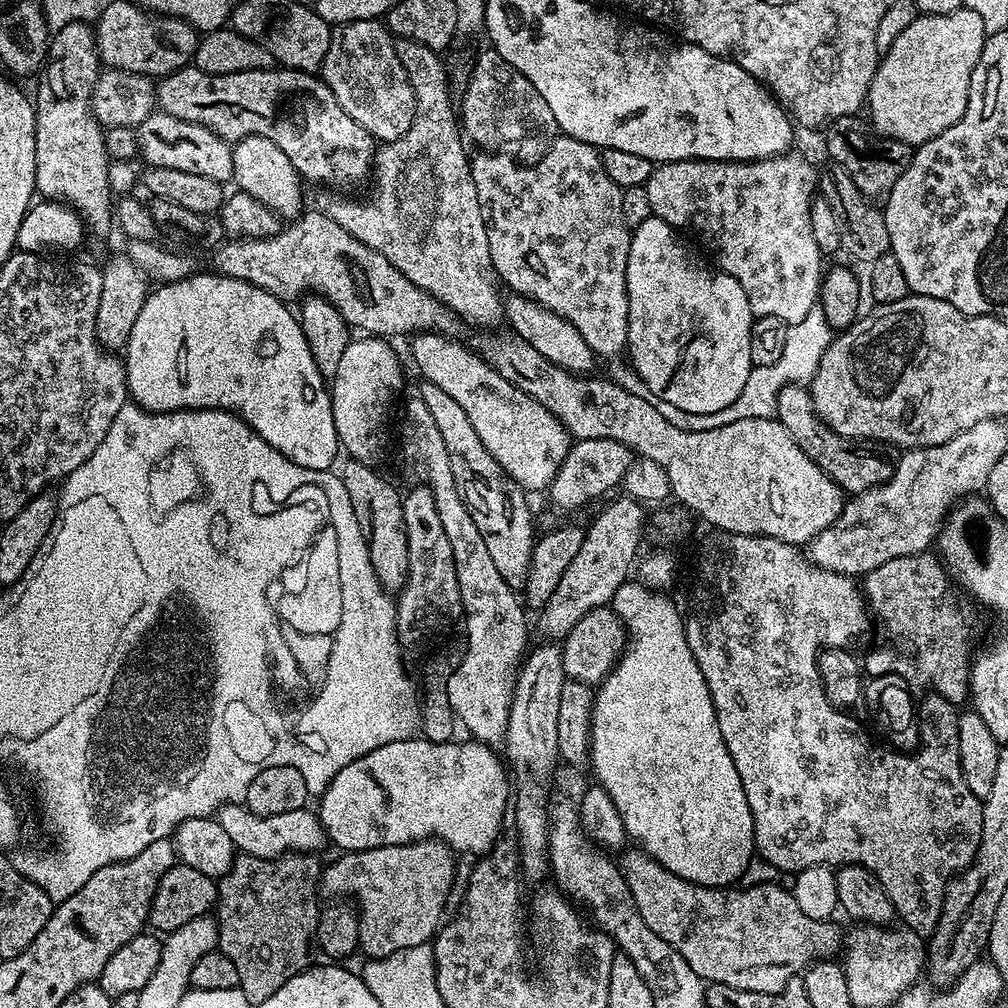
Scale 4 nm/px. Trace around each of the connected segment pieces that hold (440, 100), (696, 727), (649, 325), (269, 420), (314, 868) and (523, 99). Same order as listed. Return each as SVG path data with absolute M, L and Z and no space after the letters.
M397 39L395 45L416 103L410 130L406 130L402 138L381 143L375 151L374 175L370 180L372 193L368 201L332 200L326 207L326 214L338 222L346 234L382 254L410 283L445 304L457 317L501 323L504 314L502 295L496 289L497 281L490 275L490 246L482 210L478 206L478 190L474 190L470 156L464 153L465 141L458 125L458 114L452 110L454 92L449 85L449 69L444 69L441 53L418 42Z
M626 582L614 594L611 609L624 624L628 637L623 654L613 668L612 673L595 689L592 706L592 747L590 749L590 769L596 775L595 783L610 794L614 806L618 806L618 814L622 814L622 826L626 826L628 840L639 851L646 853L661 864L666 870L678 874L678 878L686 878L695 884L707 888L727 888L739 881L746 866L754 858L756 839L754 838L754 818L750 814L750 802L746 802L746 790L742 790L742 778L738 778L738 770L734 767L734 758L730 758L730 750L726 750L726 742L722 738L722 730L718 730L718 718L714 710L714 702L710 698L710 690L706 686L706 678L702 678L702 670L698 670L698 662L694 662L694 654L688 645L684 633L685 617L679 612L665 593L653 590L643 582Z
M652 215L642 222L642 226L631 229L632 241L630 242L630 254L626 258L626 294L628 295L628 346L626 356L629 356L631 367L640 375L642 381L649 390L662 402L671 402L673 406L679 406L690 414L715 414L718 410L726 410L730 402L742 394L742 386L746 386L746 378L750 378L753 367L750 362L750 330L754 319L750 310L750 302L746 302L746 290L738 286L730 274L720 271L715 266L703 264L686 245L683 244L681 233L665 222L662 218Z
M193 274L190 278L179 280L173 284L162 284L153 287L148 293L138 318L134 321L134 328L130 330L130 338L123 353L124 373L128 379L128 395L135 403L148 412L163 412L165 414L183 414L185 412L231 412L239 414L255 432L274 450L278 450L290 462L302 466L306 470L329 471L336 460L336 452L341 451L338 430L334 426L332 413L332 393L326 383L326 377L320 373L318 366L314 366L314 354L310 354L310 346L306 342L306 334L302 334L302 326L297 313L292 312L287 303L279 300L274 294L254 286L250 282L235 280L229 276L211 274L200 276Z
M287 852L274 858L237 855L232 869L219 877L216 885L216 907L214 919L218 938L219 951L234 962L240 979L239 991L246 994L249 1005L258 1006L270 998L277 990L282 990L290 978L302 974L313 967L312 952L316 948L316 931L322 907L316 901L316 892L320 882L322 860L311 852Z
M485 50L476 60L476 65L470 68L467 84L462 89L464 95L464 114L462 110L462 128L467 139L477 145L480 150L507 150L513 157L524 162L535 162L547 152L558 135L558 129L554 122L554 114L550 114L550 106L546 106L546 100L542 98L530 82L506 58L502 58L496 52Z

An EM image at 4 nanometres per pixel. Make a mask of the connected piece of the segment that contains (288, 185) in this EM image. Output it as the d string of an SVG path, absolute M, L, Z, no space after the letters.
M247 136L232 144L232 157L234 158L234 170L232 180L239 191L250 194L250 198L256 198L262 202L281 221L291 222L301 215L304 204L304 188L302 177L296 171L294 162L270 142L270 138L261 136Z

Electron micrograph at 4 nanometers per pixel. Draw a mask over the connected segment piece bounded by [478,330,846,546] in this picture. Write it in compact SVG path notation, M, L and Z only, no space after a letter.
M505 330L501 336L488 336L481 342L478 347L479 355L483 356L493 368L497 368L502 374L502 378L509 380L515 388L521 388L524 392L529 392L538 402L542 402L542 406L546 406L546 410L550 410L550 414L554 414L564 424L565 430L569 437L576 440L590 440L592 438L604 438L613 440L614 442L622 442L637 457L649 460L650 462L658 462L658 466L662 466L662 470L666 470L666 478L670 482L670 490L672 491L671 499L677 500L693 517L701 516L708 524L713 524L713 529L722 532L733 532L734 534L746 534L747 536L769 536L770 538L778 538L787 544L795 544L797 546L807 545L818 534L822 534L822 530L826 530L838 519L842 514L846 503L846 493L844 489L831 480L828 475L823 472L817 464L809 458L798 446L798 442L794 442L794 438L790 438L790 430L786 430L786 426L782 426L779 420L773 418L746 418L742 422L730 422L730 426L718 426L714 430L678 430L678 426L670 426L670 422L666 422L666 418L662 418L662 414L658 414L658 410L654 410L654 406L650 402L646 402L646 398L638 398L638 394L630 394L621 384L617 384L611 378L605 380L591 380L593 377L588 374L577 374L575 372L567 372L558 366L554 366L554 362L550 362L546 358L542 358L542 354L538 354L538 350L534 350L534 346L530 346L530 342L526 342L521 336L513 334L511 331Z

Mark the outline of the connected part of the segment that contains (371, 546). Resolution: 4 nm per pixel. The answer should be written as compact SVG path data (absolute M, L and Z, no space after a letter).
M345 459L344 469L339 469L340 481L350 494L350 506L354 506L354 518L362 530L368 544L370 564L384 591L389 594L399 593L406 582L408 573L408 555L406 554L406 522L402 518L402 492L399 492L384 476L379 476L372 469L371 463L363 460Z

